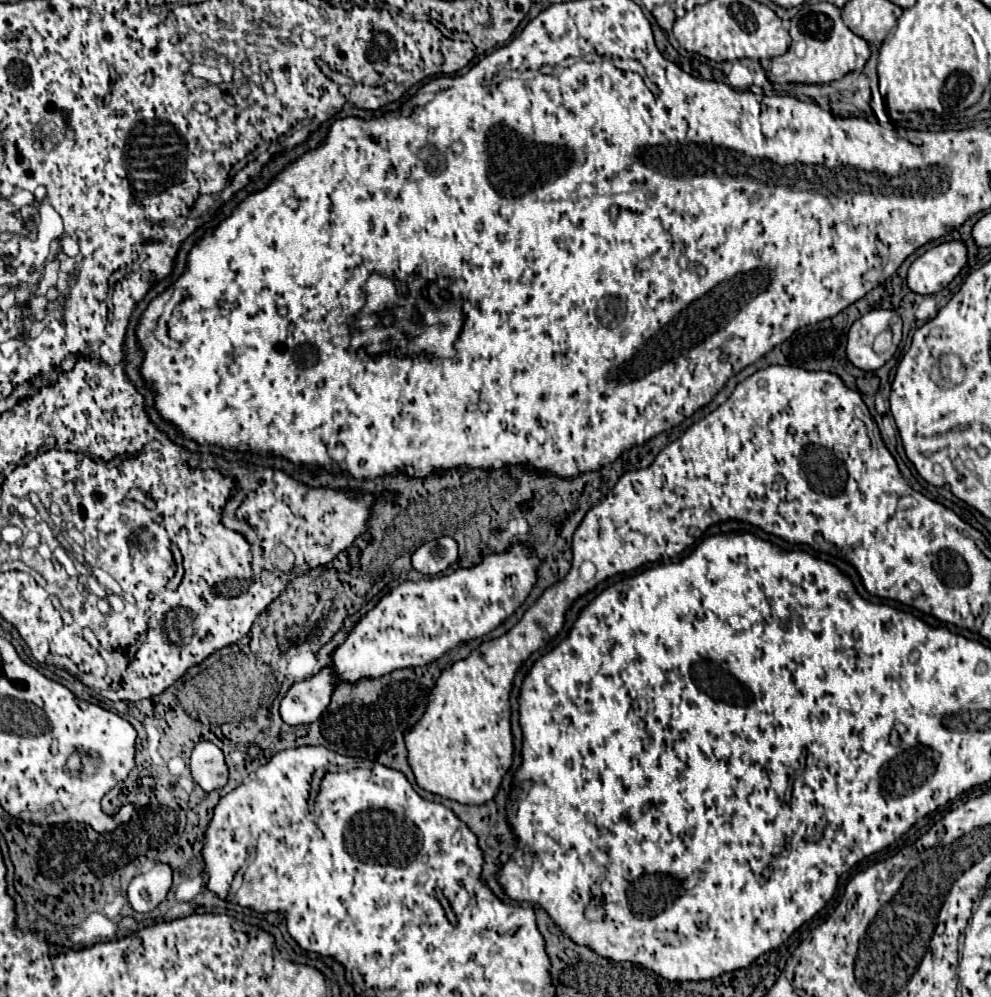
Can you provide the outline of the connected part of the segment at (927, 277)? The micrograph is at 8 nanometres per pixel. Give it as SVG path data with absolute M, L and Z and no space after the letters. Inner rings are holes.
M942 242L918 256L908 270L908 288L916 294L934 294L946 288L968 260L966 244Z

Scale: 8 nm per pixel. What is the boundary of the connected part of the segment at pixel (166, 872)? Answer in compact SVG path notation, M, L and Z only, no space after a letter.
M158 862L148 872L138 874L128 886L128 902L136 912L154 910L168 894L172 886L172 868L164 862Z

